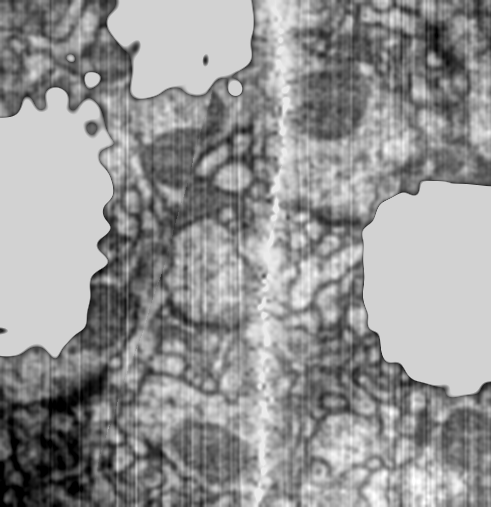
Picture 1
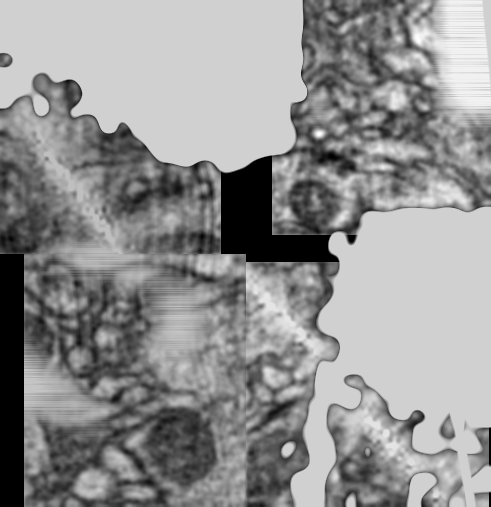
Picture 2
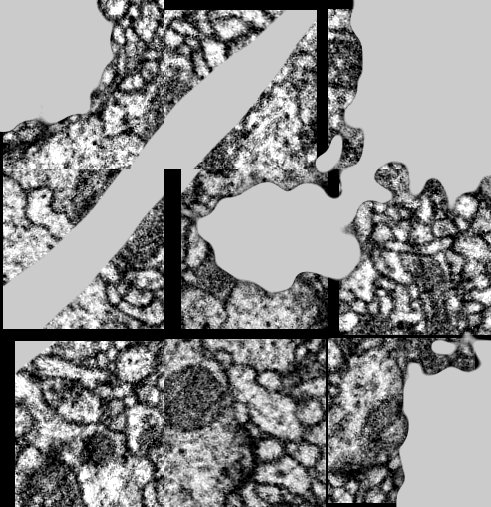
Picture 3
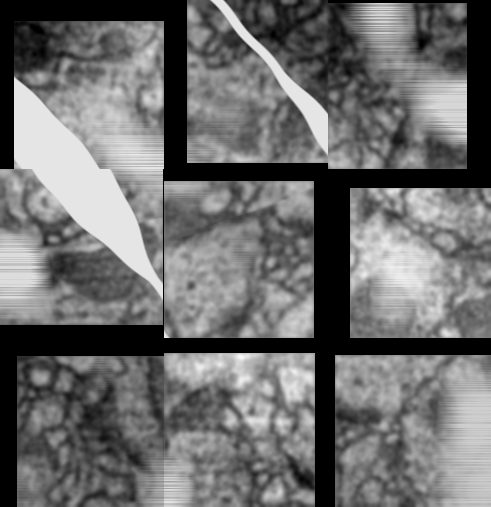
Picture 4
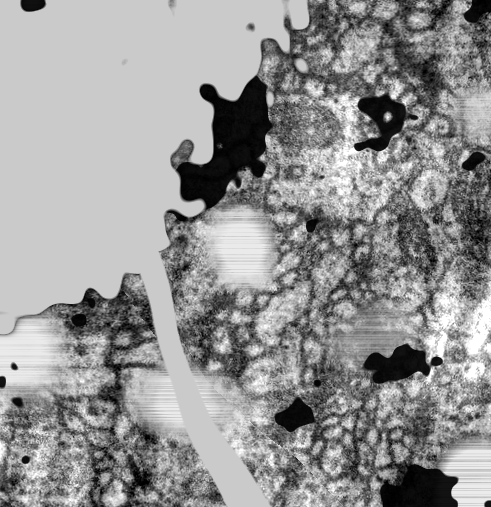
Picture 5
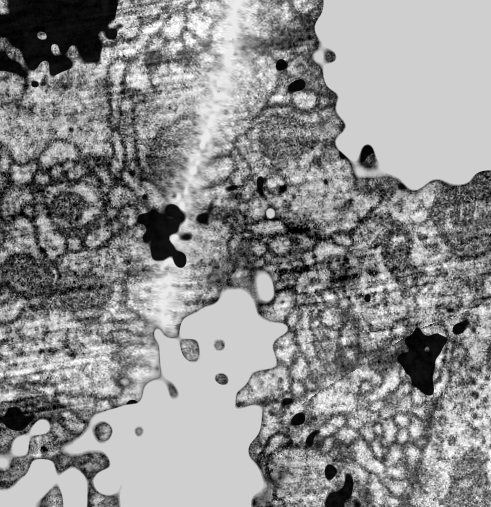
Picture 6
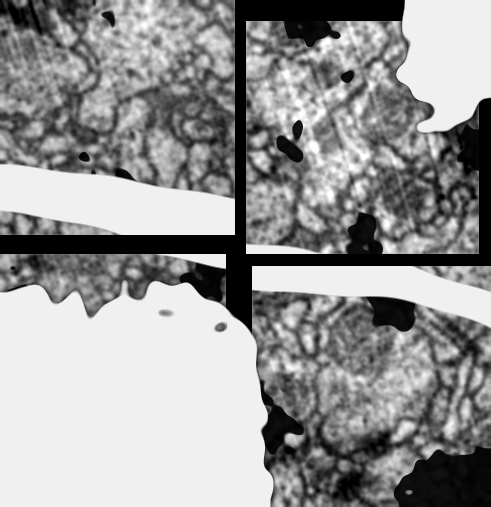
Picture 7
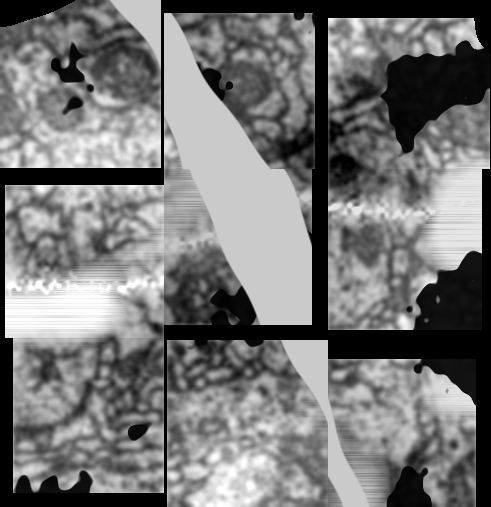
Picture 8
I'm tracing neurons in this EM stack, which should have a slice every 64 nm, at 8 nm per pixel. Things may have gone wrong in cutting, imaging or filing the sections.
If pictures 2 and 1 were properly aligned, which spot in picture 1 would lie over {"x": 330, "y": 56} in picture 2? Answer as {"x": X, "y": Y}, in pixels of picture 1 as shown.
{"x": 328, "y": 377}

